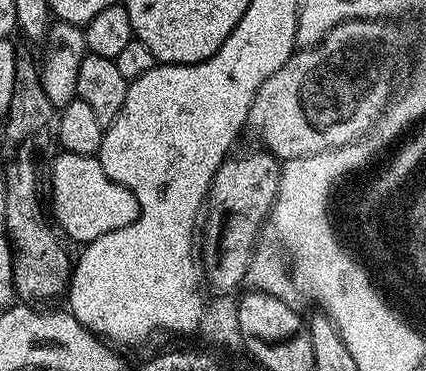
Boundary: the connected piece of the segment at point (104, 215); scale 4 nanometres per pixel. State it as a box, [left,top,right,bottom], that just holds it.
[51,151,141,243]

